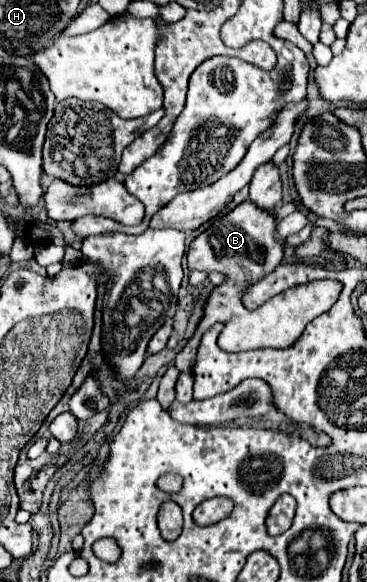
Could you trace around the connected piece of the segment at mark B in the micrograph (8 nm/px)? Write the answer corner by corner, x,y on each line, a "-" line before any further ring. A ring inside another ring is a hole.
244,201
234,207
224,219
212,221
212,225
200,233
188,251
188,269
198,271
220,271
232,285
248,285
262,279
272,271
284,255
284,245
276,237
276,217
270,211
260,209
252,201

